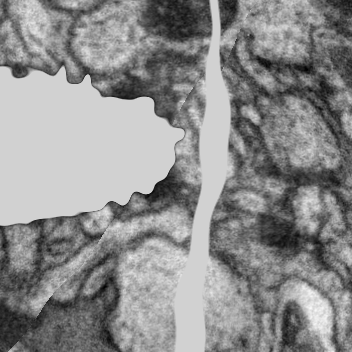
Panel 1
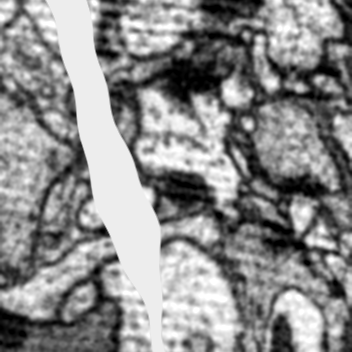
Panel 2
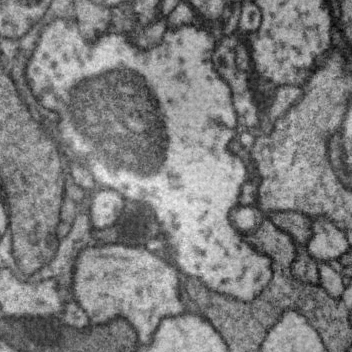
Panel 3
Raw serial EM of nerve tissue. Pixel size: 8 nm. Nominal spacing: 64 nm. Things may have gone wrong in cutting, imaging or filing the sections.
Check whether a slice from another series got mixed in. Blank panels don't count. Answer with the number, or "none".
none

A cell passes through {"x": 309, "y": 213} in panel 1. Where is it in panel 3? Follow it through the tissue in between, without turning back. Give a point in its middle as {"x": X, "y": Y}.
{"x": 328, "y": 244}

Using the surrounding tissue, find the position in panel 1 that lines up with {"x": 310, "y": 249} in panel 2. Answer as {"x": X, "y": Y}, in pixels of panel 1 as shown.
{"x": 325, "y": 243}

